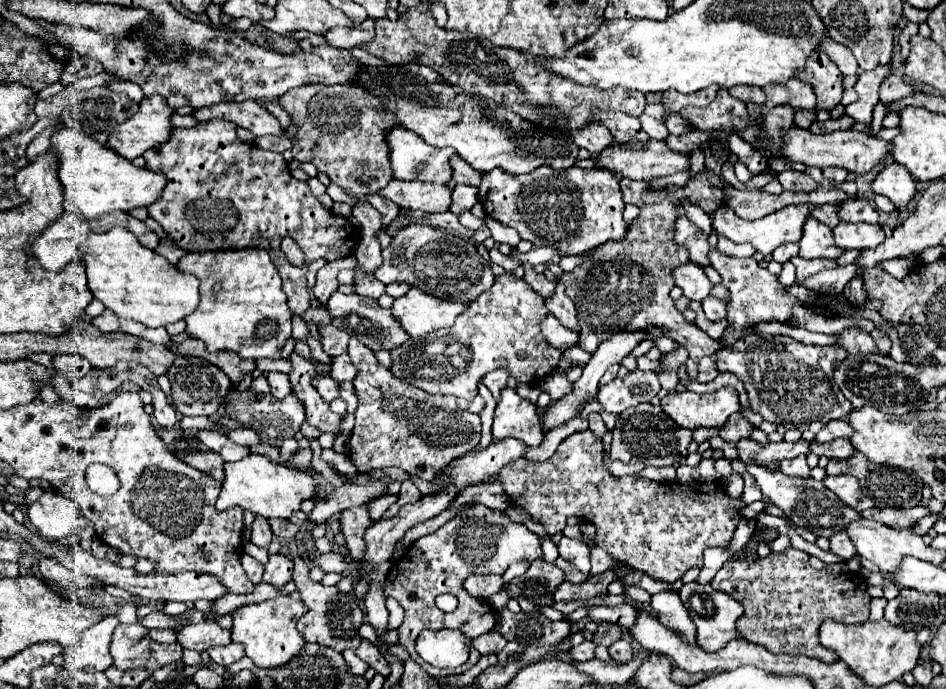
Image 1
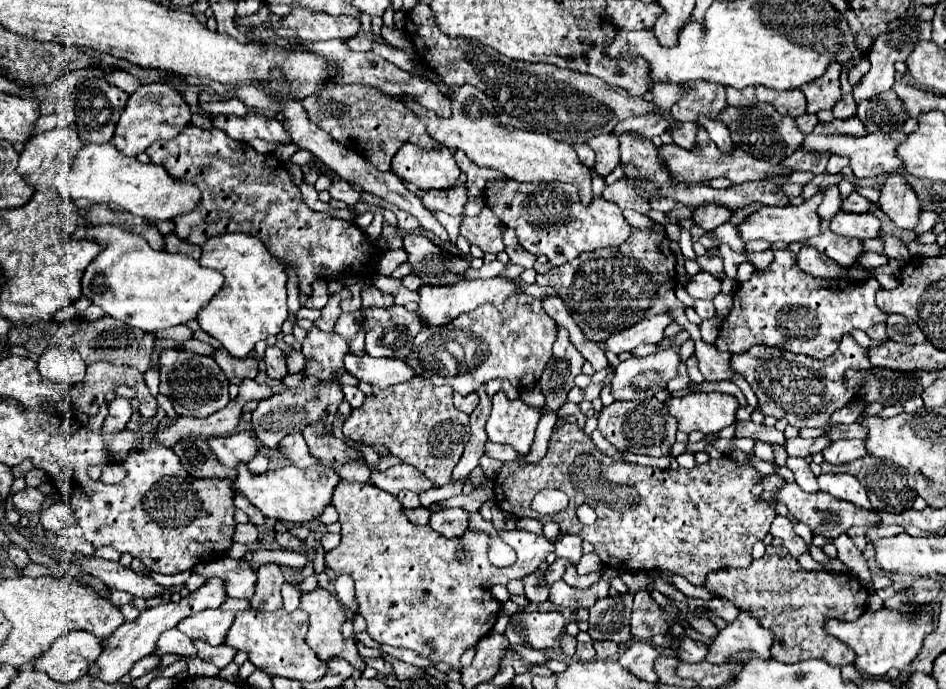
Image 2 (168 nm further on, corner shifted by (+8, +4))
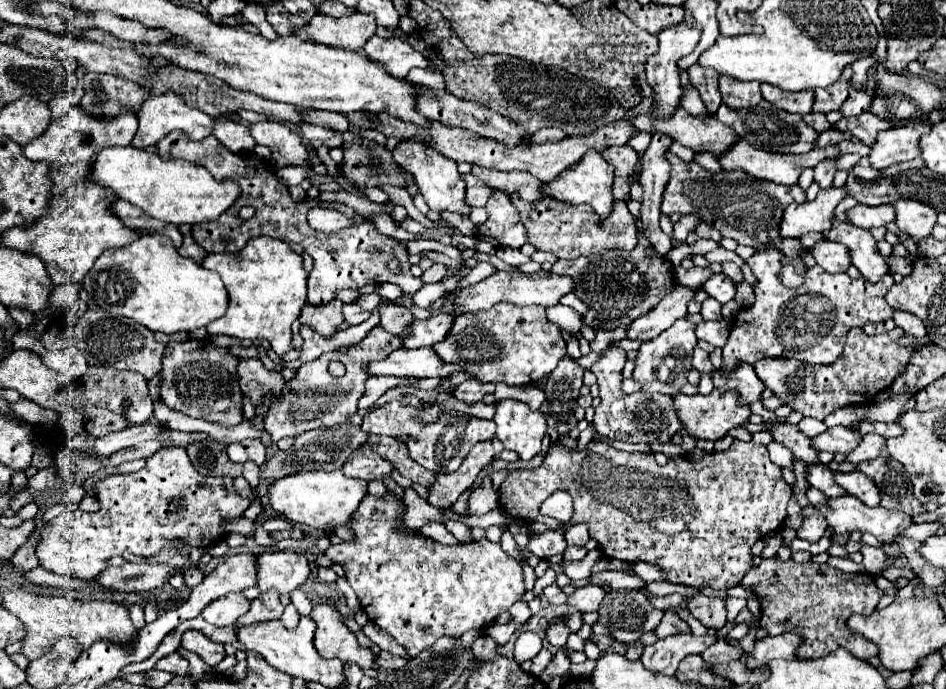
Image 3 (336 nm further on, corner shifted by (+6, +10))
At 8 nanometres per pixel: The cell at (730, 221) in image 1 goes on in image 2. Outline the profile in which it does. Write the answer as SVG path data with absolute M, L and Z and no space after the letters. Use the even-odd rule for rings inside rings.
M818 190L810 200L806 200L800 206L784 206L784 208L774 208L774 206L764 206L752 216L748 216L742 224L738 224L738 234L742 242L748 240L766 240L766 242L804 242L812 236L820 234L820 216L816 214L818 204L822 202L824 190Z

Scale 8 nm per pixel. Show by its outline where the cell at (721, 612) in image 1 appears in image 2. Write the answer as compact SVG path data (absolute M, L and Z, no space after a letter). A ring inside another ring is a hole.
M740 612L738 620L728 624L714 638L706 660L710 664L728 664L728 662L734 662L732 656L738 652L748 654L744 656L744 660L740 660L740 664L746 664L752 658L768 660L772 658L770 654L772 642L774 642L774 636L770 630L762 628L756 622L756 618L752 618L748 612Z

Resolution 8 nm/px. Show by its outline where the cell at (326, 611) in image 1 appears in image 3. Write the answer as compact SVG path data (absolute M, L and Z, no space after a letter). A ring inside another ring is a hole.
M320 598L314 604L310 618L316 622L314 648L322 658L340 658L342 662L356 662L362 668L372 666L372 650L358 644L356 636L342 622L338 608L330 600Z

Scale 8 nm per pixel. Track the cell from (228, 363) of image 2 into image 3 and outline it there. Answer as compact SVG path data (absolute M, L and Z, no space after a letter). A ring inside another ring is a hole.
M240 358L238 360L238 378L242 392L256 404L264 392L272 390L276 396L282 390L284 378L280 372L270 372L258 358Z

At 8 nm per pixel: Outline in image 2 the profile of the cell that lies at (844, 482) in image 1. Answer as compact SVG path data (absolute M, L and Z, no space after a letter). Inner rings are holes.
M820 474L818 484L822 492L828 492L840 500L848 500L860 508L872 508L866 488L850 474Z

